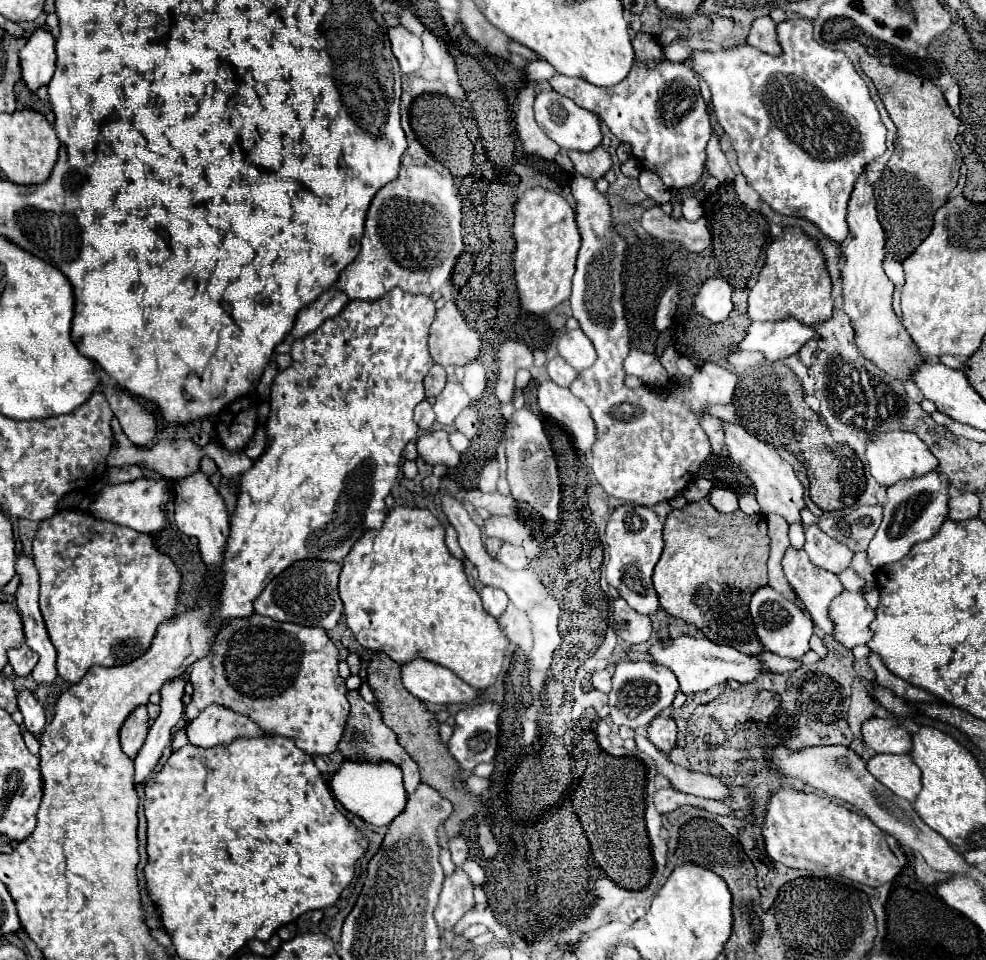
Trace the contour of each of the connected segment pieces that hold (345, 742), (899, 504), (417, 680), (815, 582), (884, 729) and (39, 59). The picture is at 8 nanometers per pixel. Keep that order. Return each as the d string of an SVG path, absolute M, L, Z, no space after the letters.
M357 690L349 692L347 700L351 704L351 710L349 710L349 716L347 716L347 724L345 724L343 736L341 736L339 744L337 744L337 750L341 752L343 760L367 760L367 762L375 762L375 764L377 762L393 762L393 764L397 764L403 770L403 784L405 784L405 790L411 794L421 784L419 768L413 762L413 758L399 746L395 732L389 726L383 724L379 708L375 704L367 704L359 696Z
M929 472L927 476L915 480L901 480L887 488L887 504L883 512L883 522L867 548L867 560L871 566L881 568L885 564L897 562L911 550L913 544L931 538L939 526L947 520L949 508L949 488L941 482L939 472Z
M413 660L405 664L401 674L403 686L423 702L469 704L481 696L481 690L471 688L451 670L427 660Z
M791 546L787 548L783 558L783 572L805 604L805 610L809 612L815 626L831 636L833 626L827 608L831 600L843 592L839 578L823 568L813 566L805 550L795 550Z
M869 718L863 728L863 742L867 748L873 748L875 752L887 752L887 754L909 754L911 752L911 734L907 728L897 722L897 718Z
M37 30L27 40L21 58L21 76L31 92L47 86L55 72L55 38L49 30Z

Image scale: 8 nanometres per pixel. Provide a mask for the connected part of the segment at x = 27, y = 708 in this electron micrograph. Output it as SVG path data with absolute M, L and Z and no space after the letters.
M19 690L17 692L17 704L19 704L19 712L23 714L23 724L31 734L37 734L43 730L45 726L45 712L43 706L37 702L37 698L33 696L33 692L29 690Z

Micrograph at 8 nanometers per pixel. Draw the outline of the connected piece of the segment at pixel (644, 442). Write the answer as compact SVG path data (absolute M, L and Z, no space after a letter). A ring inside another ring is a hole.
M575 172L571 194L577 200L577 226L581 232L571 310L581 330L593 342L597 360L591 368L577 374L569 390L591 408L591 416L597 424L597 444L585 454L575 450L571 440L559 438L559 426L545 424L545 430L559 464L589 466L589 480L601 480L605 494L623 502L653 506L675 498L697 476L701 462L711 454L707 436L699 426L699 418L705 414L703 404L731 402L737 388L737 374L717 364L705 364L690 377L689 388L675 386L675 390L665 390L661 396L647 388L627 388L623 384L623 360L629 354L629 328L621 300L621 270L627 242L615 232L609 204L605 196L597 192L591 178ZM635 404L639 408L635 408Z

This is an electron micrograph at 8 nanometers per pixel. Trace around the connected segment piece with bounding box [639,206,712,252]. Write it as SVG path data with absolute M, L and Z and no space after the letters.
M653 206L643 212L639 222L653 238L679 242L689 252L703 252L712 244L712 236L705 218L691 224L683 218L675 220L675 218L667 216L661 210L661 206Z

